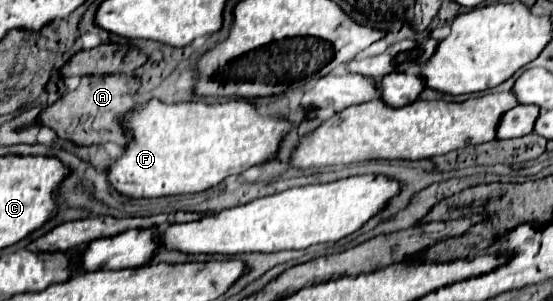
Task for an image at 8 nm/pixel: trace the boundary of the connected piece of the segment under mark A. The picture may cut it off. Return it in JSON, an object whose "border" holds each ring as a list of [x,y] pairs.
{"border":[[[84,76],[76,90],[64,92],[54,104],[48,104],[36,118],[38,124],[52,128],[58,138],[70,140],[78,146],[114,142],[126,146],[128,138],[120,126],[120,116],[124,116],[132,106],[132,96],[136,94],[140,82],[134,76]]]}

